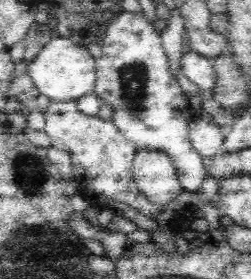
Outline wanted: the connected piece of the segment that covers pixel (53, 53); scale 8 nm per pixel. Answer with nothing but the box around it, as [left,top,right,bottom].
[27,36,96,103]

